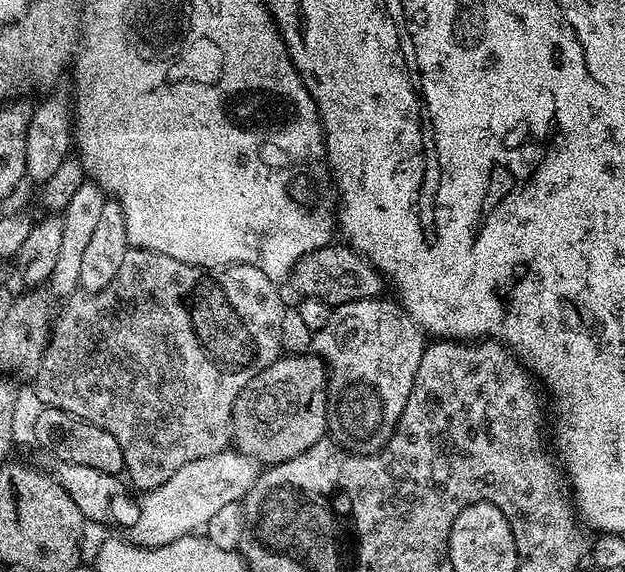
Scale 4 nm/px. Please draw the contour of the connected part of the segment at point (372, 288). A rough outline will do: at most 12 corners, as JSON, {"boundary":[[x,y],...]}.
{"boundary":[[347,244],[292,268],[301,298],[329,307],[381,296],[386,281]]}

